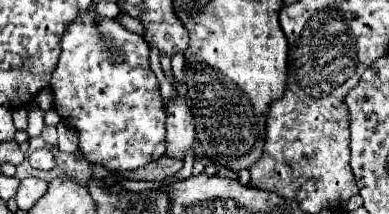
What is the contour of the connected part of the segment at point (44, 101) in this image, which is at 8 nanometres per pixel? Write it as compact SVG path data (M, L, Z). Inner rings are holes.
M46 87L46 89L42 89L42 91L34 97L34 103L36 103L42 111L52 109L52 93L50 93L50 89L48 89L48 87Z

